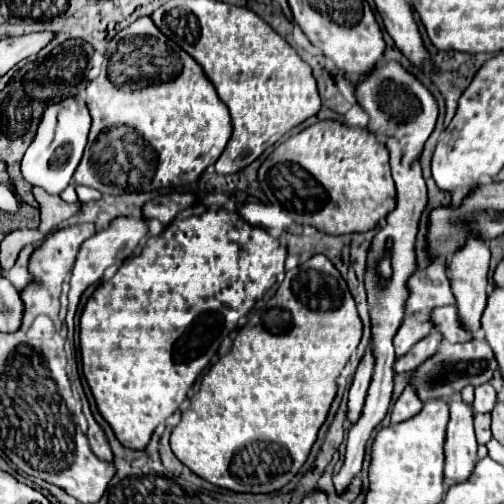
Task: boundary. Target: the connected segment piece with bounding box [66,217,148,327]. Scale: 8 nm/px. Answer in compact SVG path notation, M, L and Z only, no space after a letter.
M118 217L116 221L112 221L106 229L98 231L94 237L90 237L88 241L82 243L80 251L78 251L78 257L76 257L76 263L74 263L74 269L72 269L72 279L70 279L70 291L68 291L68 317L66 317L66 323L68 327L72 327L72 321L74 321L74 313L76 313L76 307L78 307L78 301L80 301L80 295L92 285L92 283L98 283L104 275L104 271L114 265L114 263L120 263L124 261L126 257L132 255L132 251L138 247L138 243L142 241L142 237L146 235L148 231L148 225L142 217Z

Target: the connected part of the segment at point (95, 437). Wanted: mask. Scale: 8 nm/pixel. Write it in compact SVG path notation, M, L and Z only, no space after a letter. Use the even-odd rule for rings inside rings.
M84 399L84 413L86 413L86 419L88 419L88 441L90 441L90 447L92 447L94 455L100 457L102 461L112 461L110 445L108 445L100 425L94 421L94 417L92 417L90 409L88 409L88 401L86 399Z

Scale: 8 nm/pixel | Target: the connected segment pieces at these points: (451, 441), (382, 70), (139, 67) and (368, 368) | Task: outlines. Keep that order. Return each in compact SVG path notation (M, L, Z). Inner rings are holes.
M450 399L450 423L446 431L446 467L444 489L468 479L476 463L476 437L474 437L474 409L462 399Z
M386 61L380 63L372 75L366 75L354 83L354 95L362 111L370 115L368 129L378 137L378 141L386 143L390 137L396 139L402 147L402 163L406 167L418 161L438 119L438 103L424 83L416 79L416 75L408 73L398 61Z
M140 17L130 27L116 33L110 41L108 59L102 65L100 75L88 85L88 109L92 115L88 151L74 173L74 183L94 187L108 195L148 193L162 187L182 187L194 183L208 165L216 163L232 134L228 107L220 101L202 67L184 49L162 35L150 17ZM110 127L134 129L146 141L150 155L100 155L100 147L104 139L108 139L100 135Z
M372 345L366 349L366 355L362 357L352 387L350 387L350 395L348 395L348 427L354 425L360 419L362 407L364 407L364 397L368 391L368 383L372 377L372 367L374 367L374 357L372 357Z

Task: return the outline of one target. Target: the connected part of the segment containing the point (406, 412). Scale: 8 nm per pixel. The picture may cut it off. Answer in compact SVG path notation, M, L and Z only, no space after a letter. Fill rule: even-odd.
M406 387L400 395L400 399L396 401L394 409L392 409L392 423L400 423L400 421L406 421L406 419L414 417L422 407L424 407L424 403L416 395L416 389Z

